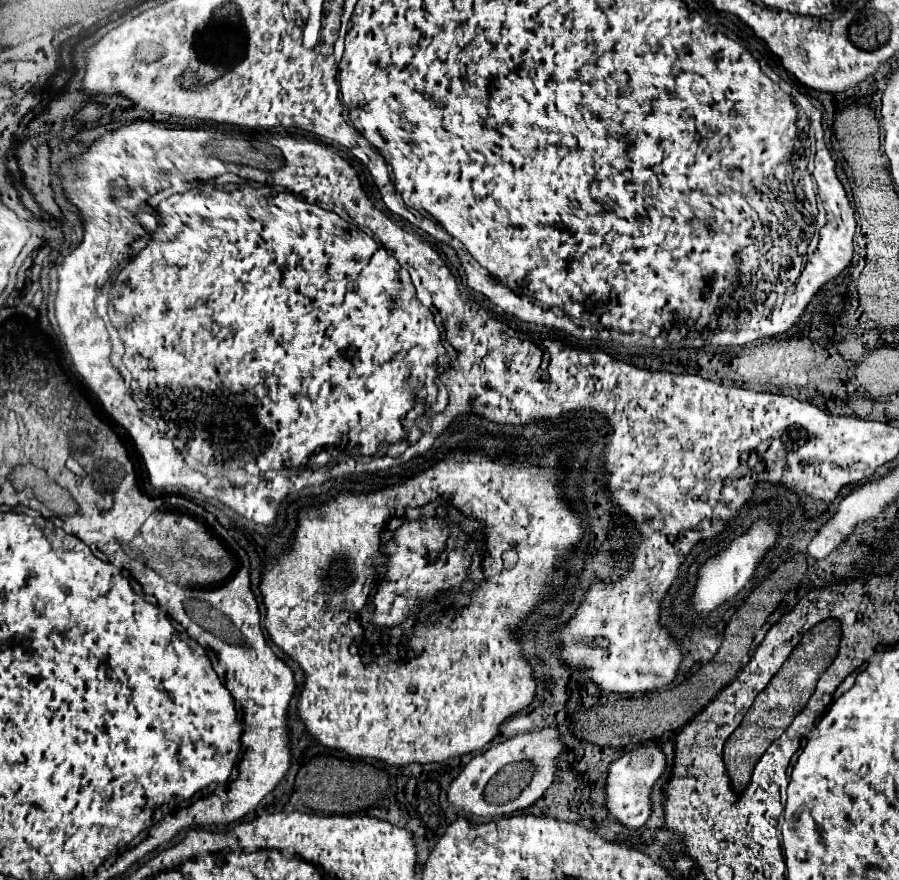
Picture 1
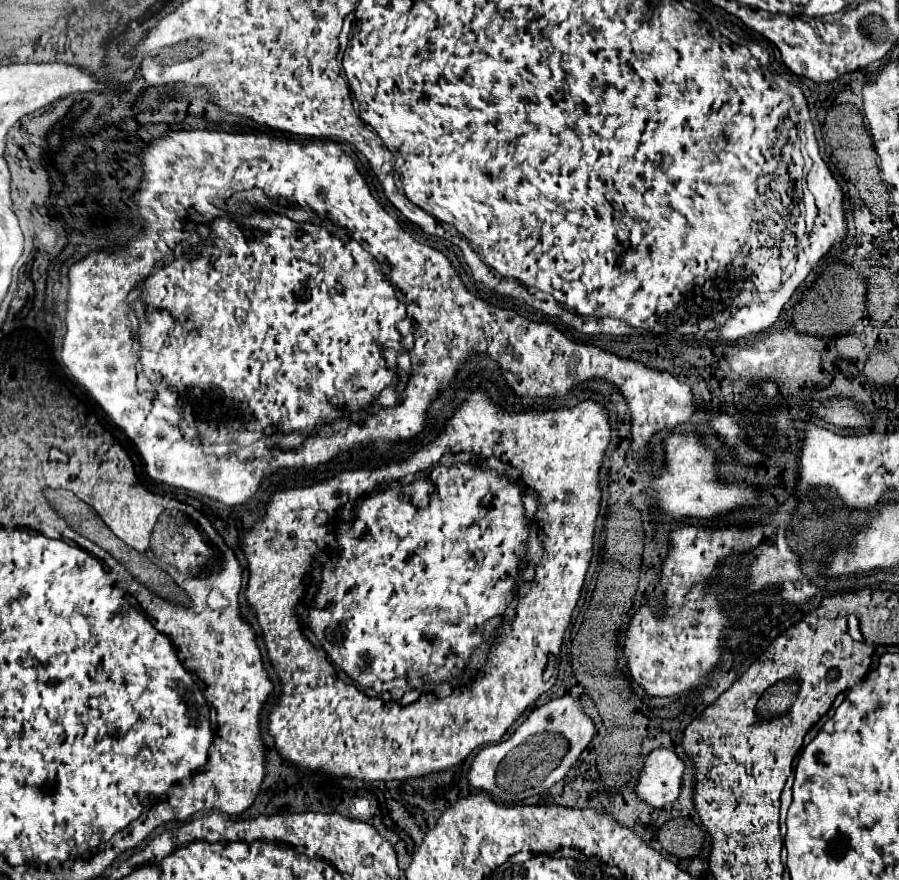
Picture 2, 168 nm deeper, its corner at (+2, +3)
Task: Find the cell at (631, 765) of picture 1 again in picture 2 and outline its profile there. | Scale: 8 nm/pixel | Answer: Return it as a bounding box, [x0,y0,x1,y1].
[634,749,684,807]

